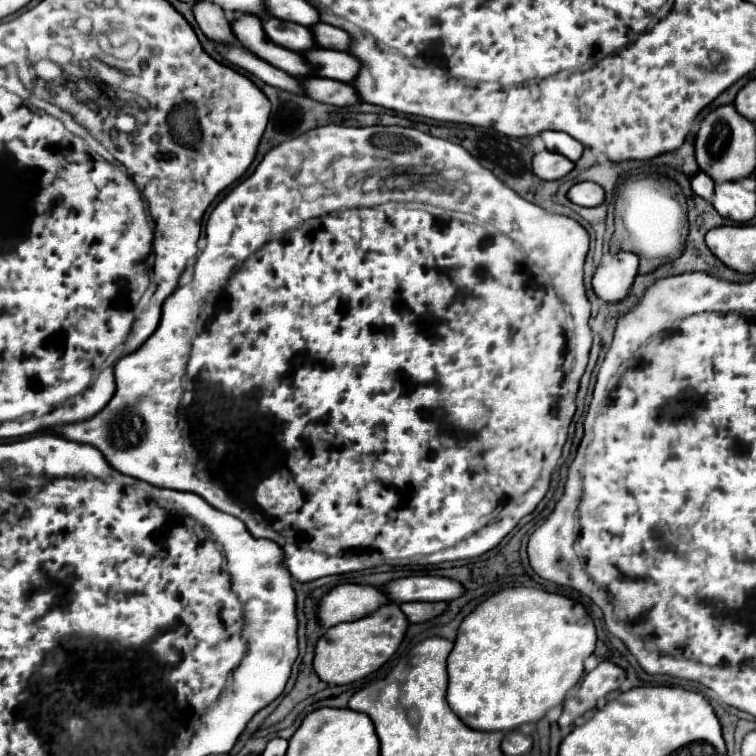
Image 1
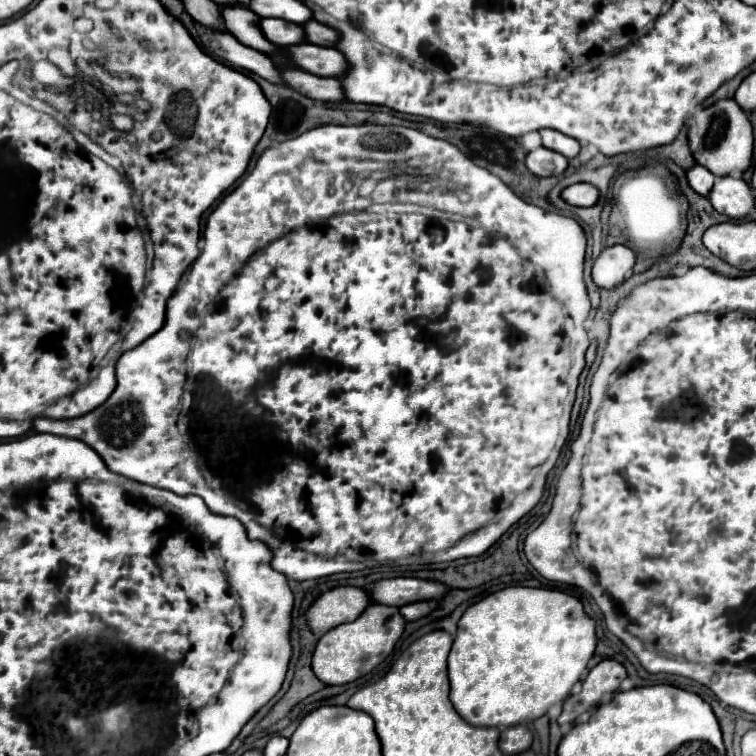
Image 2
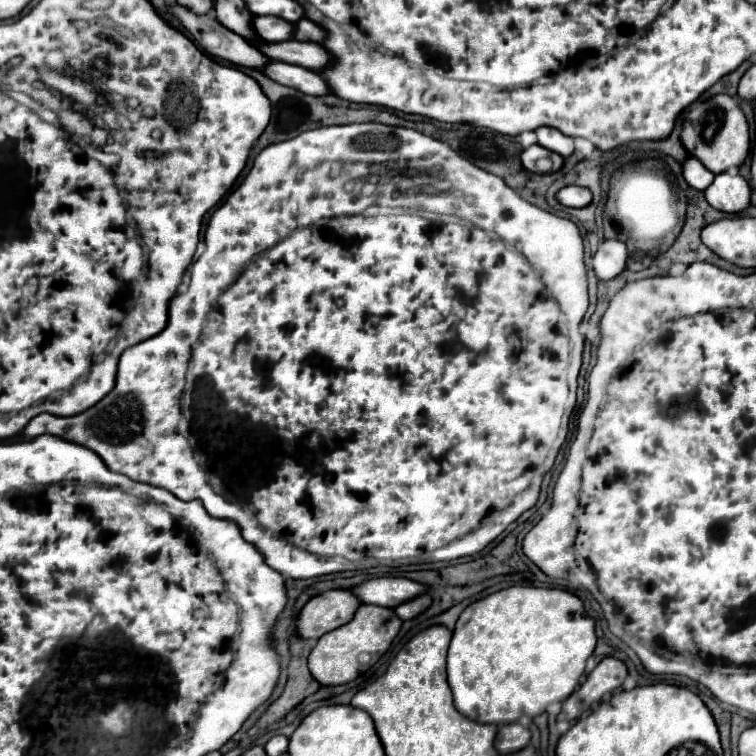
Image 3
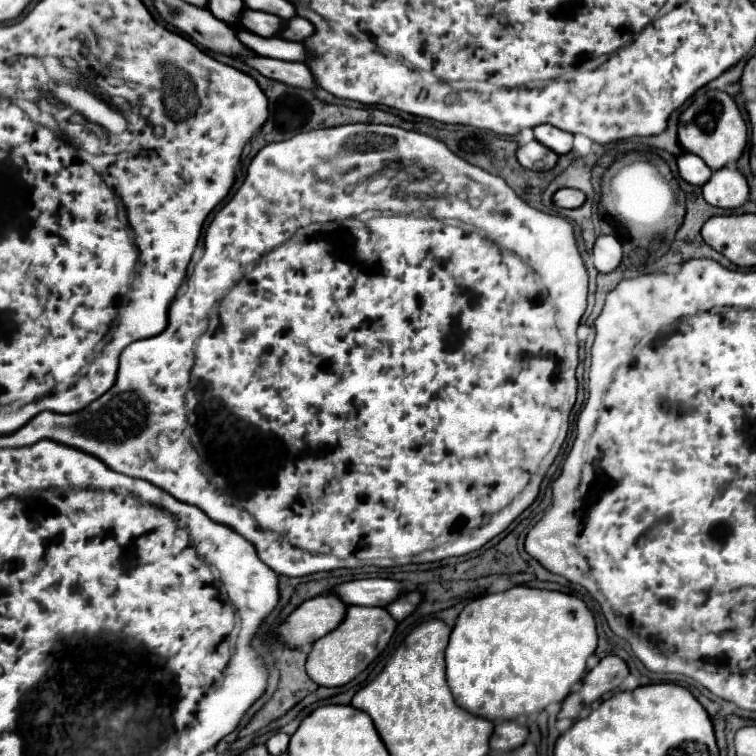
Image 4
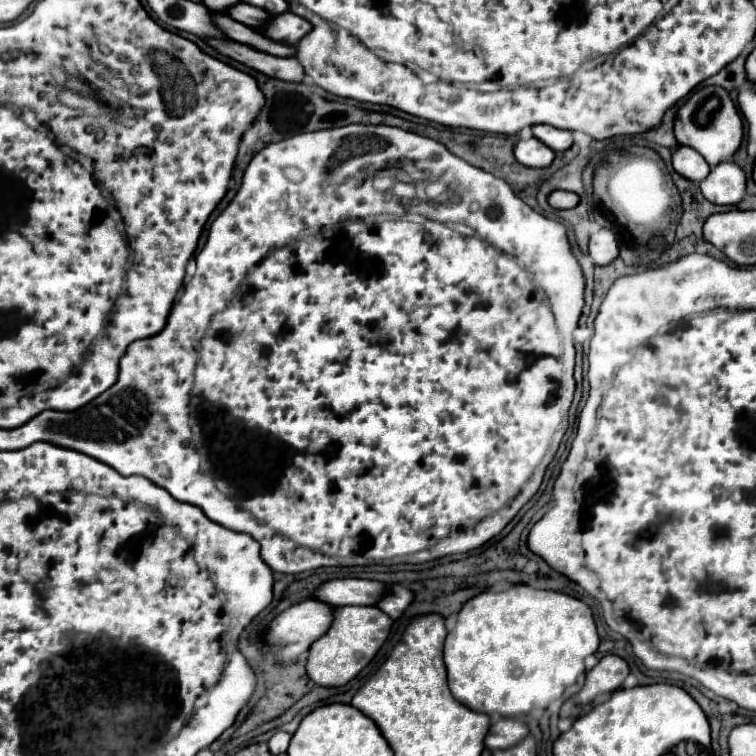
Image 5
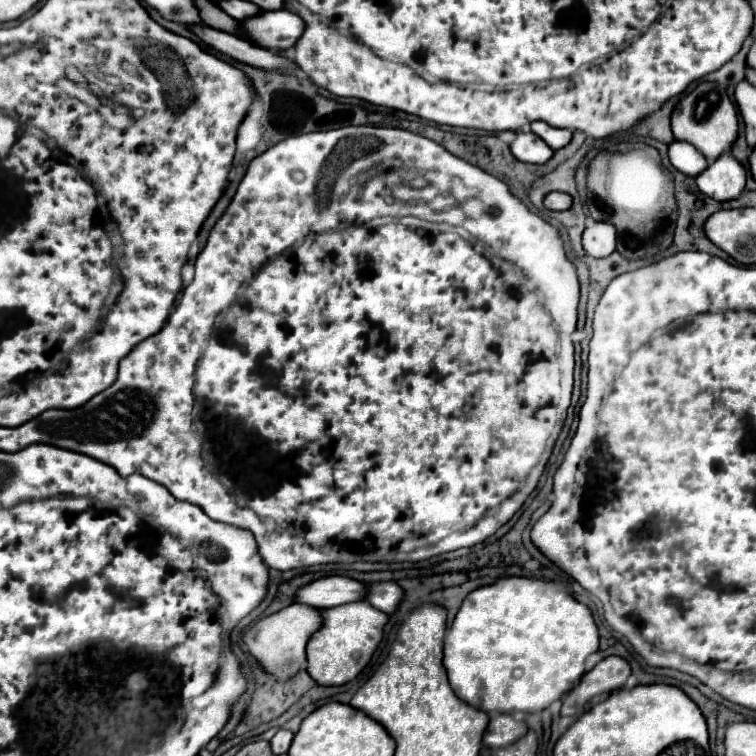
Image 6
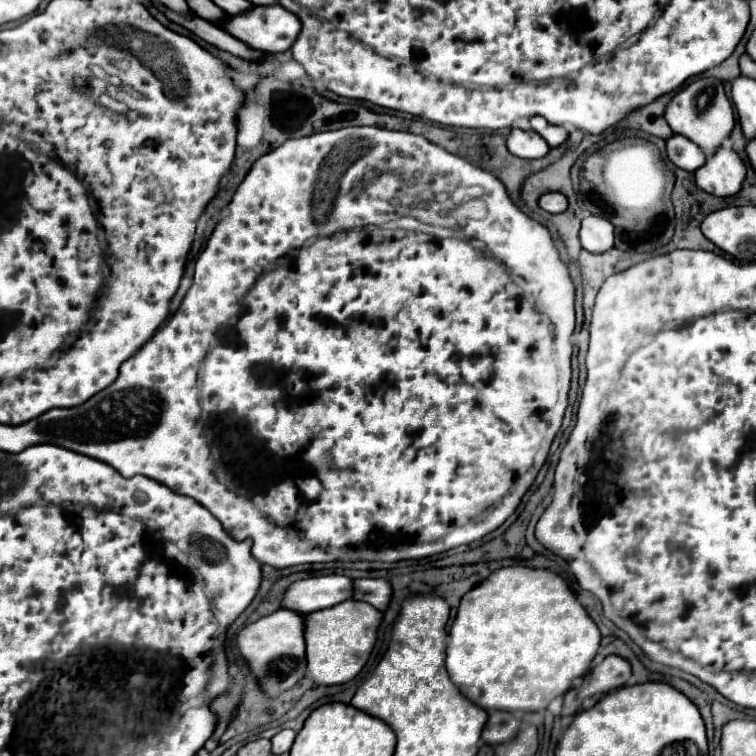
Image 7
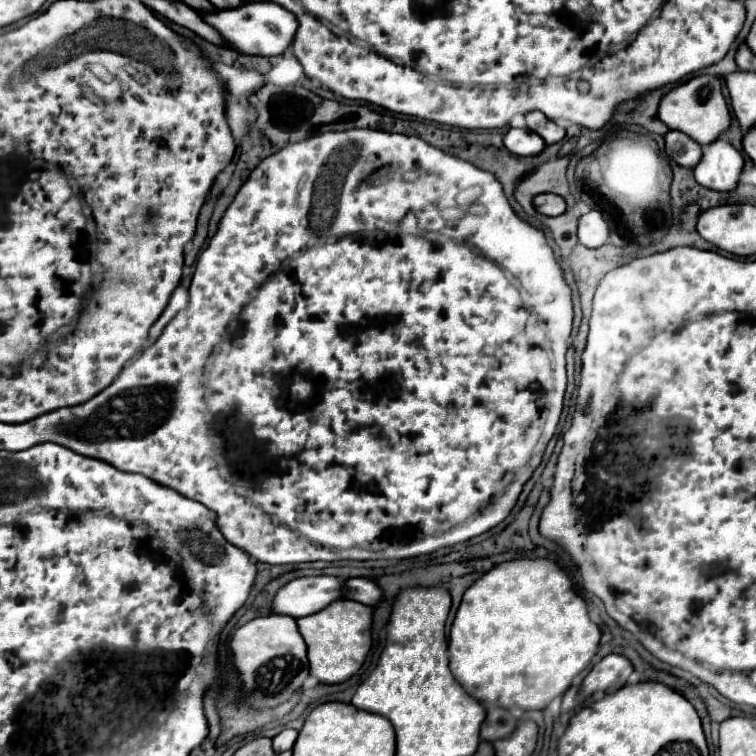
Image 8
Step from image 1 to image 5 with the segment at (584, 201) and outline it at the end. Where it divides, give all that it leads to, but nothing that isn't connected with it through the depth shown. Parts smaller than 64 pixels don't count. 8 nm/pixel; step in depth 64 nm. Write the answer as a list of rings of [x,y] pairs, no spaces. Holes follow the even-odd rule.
[[[556,190],[548,196],[548,204],[552,208],[558,210],[566,210],[566,208],[574,208],[578,204],[578,196],[574,192],[566,192],[566,190]]]

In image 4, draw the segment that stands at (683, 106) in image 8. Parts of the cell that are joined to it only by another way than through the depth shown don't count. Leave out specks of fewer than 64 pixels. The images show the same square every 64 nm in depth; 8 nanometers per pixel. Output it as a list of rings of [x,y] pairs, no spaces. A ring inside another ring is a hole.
[[[706,90],[696,94],[692,102],[682,110],[678,120],[678,140],[684,150],[694,152],[712,170],[716,170],[734,164],[742,156],[748,142],[748,128],[732,96],[722,90]]]

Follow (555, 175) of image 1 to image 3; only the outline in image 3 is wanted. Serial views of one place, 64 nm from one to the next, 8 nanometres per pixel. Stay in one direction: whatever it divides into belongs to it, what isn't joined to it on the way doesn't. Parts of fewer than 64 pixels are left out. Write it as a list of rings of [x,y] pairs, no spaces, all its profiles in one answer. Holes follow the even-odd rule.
[[[534,144],[526,150],[522,150],[520,154],[520,160],[522,160],[522,166],[530,172],[536,172],[536,174],[548,174],[548,172],[558,172],[564,164],[564,158],[540,144]]]

